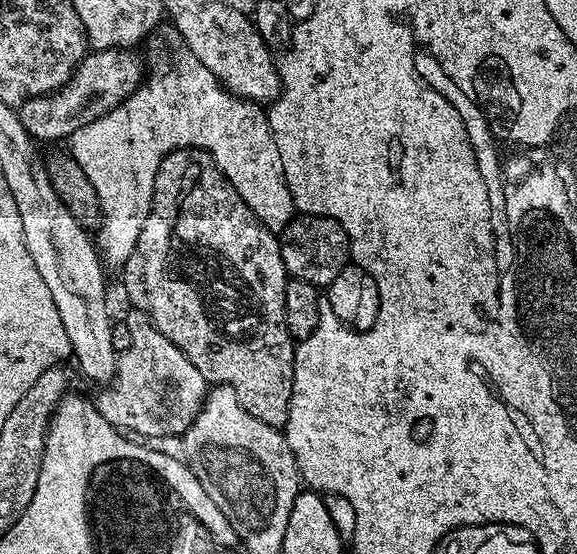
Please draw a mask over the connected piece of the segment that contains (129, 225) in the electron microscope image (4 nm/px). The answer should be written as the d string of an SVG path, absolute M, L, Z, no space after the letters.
M179 50L180 52L172 52L169 56L164 56L156 64L156 72L149 71L146 76L146 83L137 88L134 94L130 94L130 98L126 98L114 110L110 110L110 114L106 114L102 118L98 118L93 124L87 124L85 128L80 128L70 138L70 155L78 162L78 166L82 166L82 170L86 174L86 178L90 178L90 182L94 186L94 190L98 194L98 202L100 203L101 222L94 243L99 251L99 255L103 257L109 264L112 263L116 270L123 269L126 261L130 258L130 254L134 250L134 242L138 242L138 234L142 234L142 226L146 226L146 218L152 209L152 195L154 194L154 178L158 174L158 166L162 166L162 162L174 150L179 148L203 148L209 152L214 158L214 162L218 166L218 170L222 170L222 174L232 183L234 190L238 190L238 194L242 198L242 202L246 202L246 206L250 206L250 210L254 210L254 214L260 219L269 230L277 234L283 232L284 228L296 212L294 206L294 198L290 198L290 186L284 177L282 170L282 157L278 155L278 146L272 137L272 131L268 125L268 117L265 109L259 104L242 100L235 96L234 93L228 91L221 84L220 80L214 74L210 74L210 70L206 70L206 66L202 66L202 62L198 62L198 58L194 58L194 54L187 50Z

